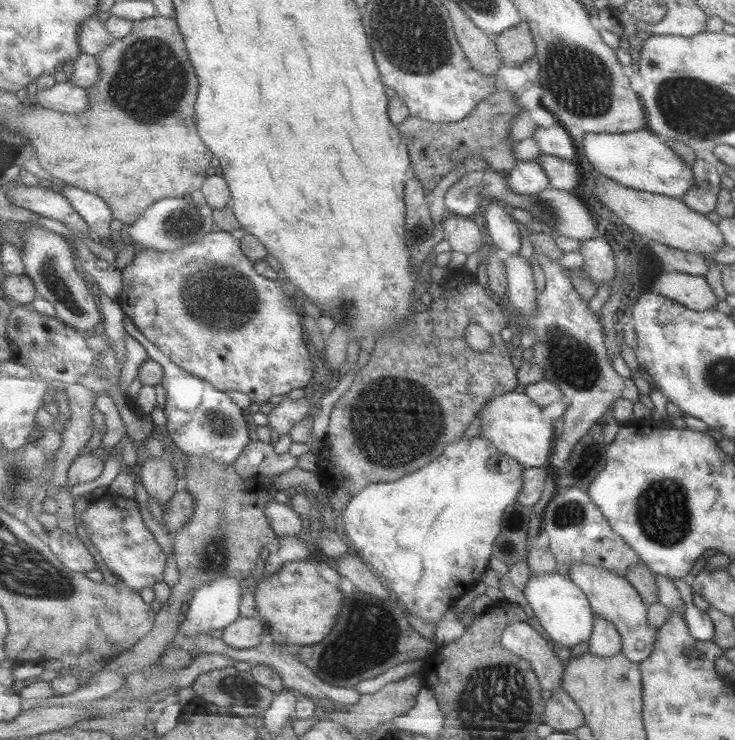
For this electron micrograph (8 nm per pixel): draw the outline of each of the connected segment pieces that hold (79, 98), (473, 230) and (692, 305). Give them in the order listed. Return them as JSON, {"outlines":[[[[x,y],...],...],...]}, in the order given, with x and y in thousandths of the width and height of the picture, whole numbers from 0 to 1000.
{"outlines":[[[[97,108],[80,111],[68,122],[53,123],[50,135],[53,142],[86,154],[112,154],[122,146],[121,122]]],[[[615,291],[612,295],[601,297],[605,324],[615,332],[618,341],[629,341],[629,343],[642,343],[650,339],[656,327],[661,327],[660,320],[650,307],[650,303],[638,293],[626,293]]],[[[906,364],[895,373],[890,385],[898,400],[924,408],[941,419],[971,418],[977,407],[959,373],[941,373]]]]}

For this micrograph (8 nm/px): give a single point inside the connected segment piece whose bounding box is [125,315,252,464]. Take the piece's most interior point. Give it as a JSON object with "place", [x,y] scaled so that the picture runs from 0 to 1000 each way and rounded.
{"place":[275,568]}

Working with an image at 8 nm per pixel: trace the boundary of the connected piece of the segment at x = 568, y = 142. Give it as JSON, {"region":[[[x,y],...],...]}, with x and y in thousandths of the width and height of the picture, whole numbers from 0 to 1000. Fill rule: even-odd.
{"region":[[[765,169],[748,170],[748,173],[732,170],[727,176],[724,188],[732,193],[739,208],[756,211],[778,219],[785,218],[786,209],[781,189],[774,181],[773,174]]]}

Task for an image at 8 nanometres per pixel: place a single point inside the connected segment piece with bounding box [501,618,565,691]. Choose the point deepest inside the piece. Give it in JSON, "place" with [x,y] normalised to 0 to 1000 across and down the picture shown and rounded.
{"place":[706,861]}

